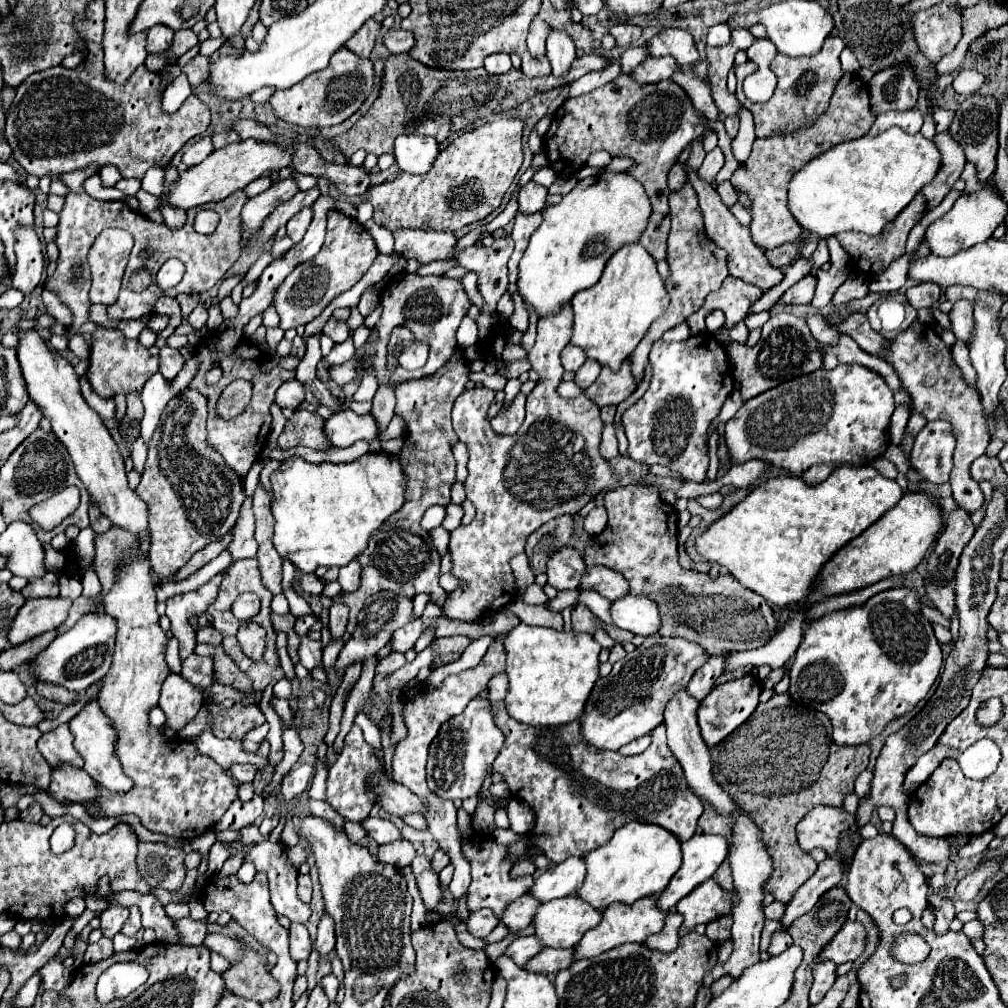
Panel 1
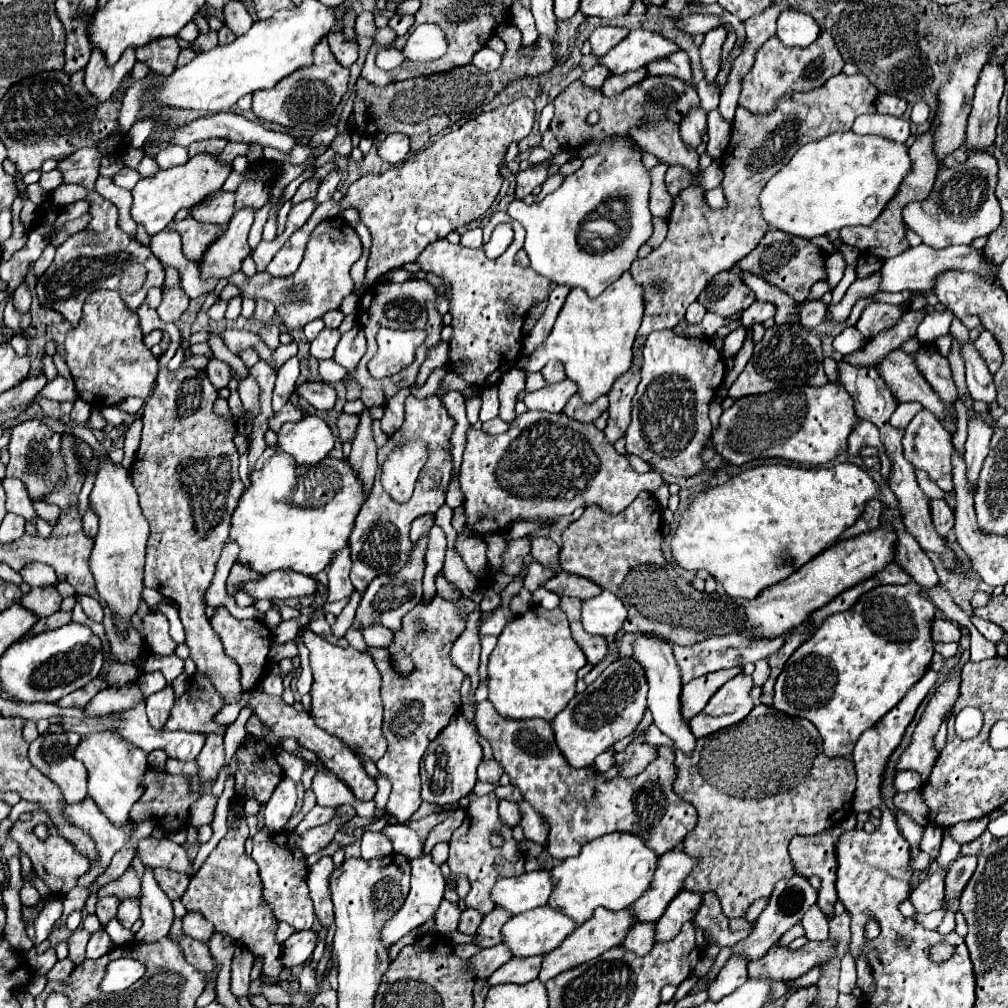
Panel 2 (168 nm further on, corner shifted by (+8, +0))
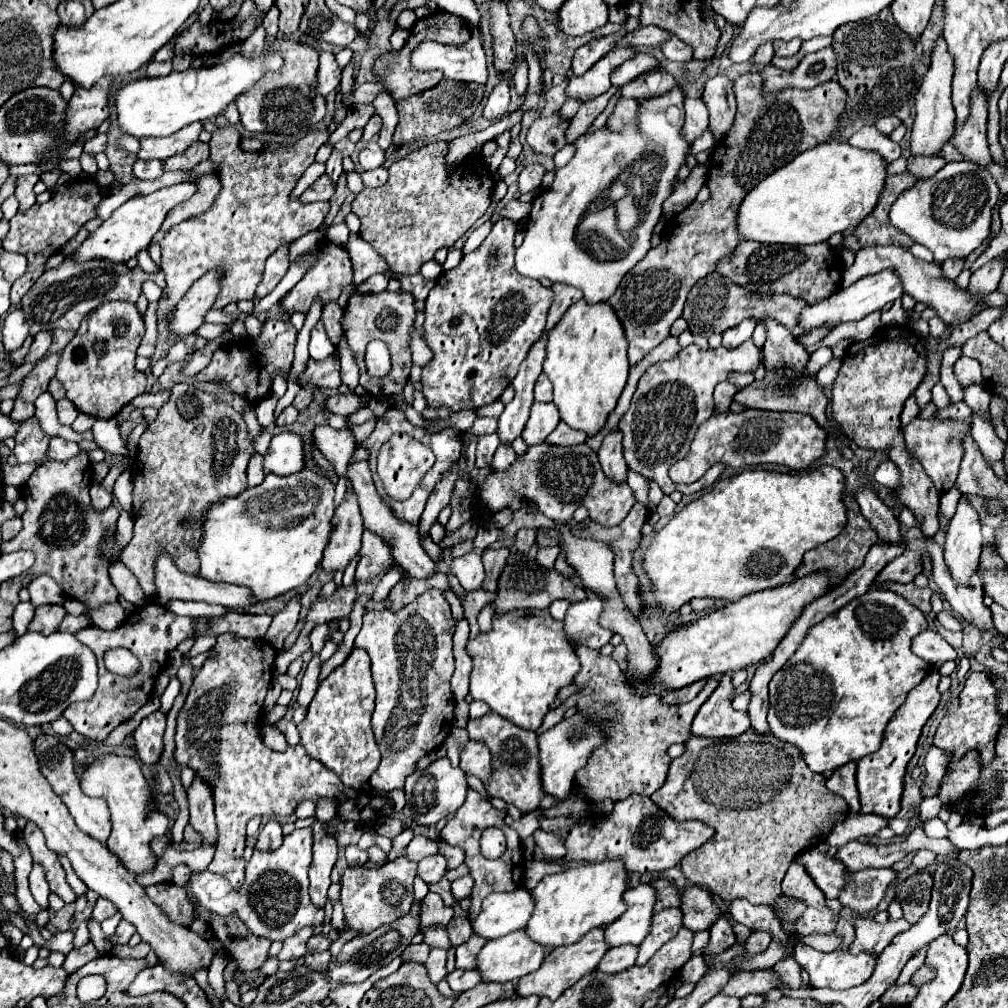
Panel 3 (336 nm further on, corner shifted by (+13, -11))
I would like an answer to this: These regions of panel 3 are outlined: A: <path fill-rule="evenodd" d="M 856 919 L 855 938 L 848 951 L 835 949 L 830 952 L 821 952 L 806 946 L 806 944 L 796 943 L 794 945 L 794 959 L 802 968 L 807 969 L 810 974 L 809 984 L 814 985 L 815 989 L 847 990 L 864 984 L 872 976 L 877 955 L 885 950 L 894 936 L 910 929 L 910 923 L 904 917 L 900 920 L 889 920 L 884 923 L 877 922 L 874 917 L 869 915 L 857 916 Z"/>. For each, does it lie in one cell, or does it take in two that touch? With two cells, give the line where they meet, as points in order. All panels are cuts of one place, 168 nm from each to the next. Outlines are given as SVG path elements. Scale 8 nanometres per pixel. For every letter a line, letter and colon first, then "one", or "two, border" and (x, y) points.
A: two, border (847, 951), (854, 953), (872, 952), (876, 956)

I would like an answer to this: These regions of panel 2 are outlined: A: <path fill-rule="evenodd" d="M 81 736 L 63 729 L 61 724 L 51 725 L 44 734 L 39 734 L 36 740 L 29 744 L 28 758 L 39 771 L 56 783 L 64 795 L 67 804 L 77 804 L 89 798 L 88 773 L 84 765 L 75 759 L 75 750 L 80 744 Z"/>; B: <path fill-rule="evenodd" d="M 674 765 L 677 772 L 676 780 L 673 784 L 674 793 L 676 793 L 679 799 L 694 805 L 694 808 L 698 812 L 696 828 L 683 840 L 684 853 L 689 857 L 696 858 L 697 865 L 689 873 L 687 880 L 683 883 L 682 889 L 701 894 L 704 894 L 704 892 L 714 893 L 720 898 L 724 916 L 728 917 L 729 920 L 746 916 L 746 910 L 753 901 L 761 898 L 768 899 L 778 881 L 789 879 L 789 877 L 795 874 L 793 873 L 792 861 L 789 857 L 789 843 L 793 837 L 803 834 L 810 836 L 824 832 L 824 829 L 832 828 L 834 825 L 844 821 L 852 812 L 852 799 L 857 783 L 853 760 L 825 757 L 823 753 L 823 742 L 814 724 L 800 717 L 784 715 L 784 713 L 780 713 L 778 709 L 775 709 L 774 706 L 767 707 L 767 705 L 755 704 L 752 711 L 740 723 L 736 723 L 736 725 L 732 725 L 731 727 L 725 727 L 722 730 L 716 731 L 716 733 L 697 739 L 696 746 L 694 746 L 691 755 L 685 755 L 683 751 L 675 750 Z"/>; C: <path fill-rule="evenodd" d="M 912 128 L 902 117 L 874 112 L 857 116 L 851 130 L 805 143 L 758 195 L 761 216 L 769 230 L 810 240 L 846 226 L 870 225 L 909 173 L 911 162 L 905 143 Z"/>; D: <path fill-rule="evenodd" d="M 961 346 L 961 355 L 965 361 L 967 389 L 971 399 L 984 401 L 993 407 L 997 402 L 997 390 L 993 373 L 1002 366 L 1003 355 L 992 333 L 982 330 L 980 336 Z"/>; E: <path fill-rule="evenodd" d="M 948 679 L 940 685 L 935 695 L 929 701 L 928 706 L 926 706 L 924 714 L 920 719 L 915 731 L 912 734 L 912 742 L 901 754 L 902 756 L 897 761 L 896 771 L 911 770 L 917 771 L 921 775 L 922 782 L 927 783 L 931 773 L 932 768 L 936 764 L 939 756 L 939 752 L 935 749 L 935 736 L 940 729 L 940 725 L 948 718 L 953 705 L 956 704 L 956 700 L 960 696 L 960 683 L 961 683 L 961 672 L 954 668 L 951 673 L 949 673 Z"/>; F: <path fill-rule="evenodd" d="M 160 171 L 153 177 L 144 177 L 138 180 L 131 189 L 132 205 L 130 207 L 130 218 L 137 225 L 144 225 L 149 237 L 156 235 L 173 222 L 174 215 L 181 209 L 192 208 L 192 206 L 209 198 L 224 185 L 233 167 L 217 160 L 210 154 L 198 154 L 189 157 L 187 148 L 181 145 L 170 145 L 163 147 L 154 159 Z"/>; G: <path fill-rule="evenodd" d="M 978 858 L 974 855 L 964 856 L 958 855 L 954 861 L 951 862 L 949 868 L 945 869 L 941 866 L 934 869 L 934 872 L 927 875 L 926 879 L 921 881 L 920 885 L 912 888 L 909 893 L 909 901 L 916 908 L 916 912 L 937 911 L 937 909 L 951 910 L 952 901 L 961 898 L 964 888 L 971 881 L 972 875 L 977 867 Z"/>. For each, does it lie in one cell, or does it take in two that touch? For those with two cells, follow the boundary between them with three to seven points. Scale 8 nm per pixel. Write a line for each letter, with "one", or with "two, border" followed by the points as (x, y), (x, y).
A: one
B: one
C: two, border (851, 130), (858, 134), (875, 134), (897, 143), (904, 143)
D: two, border (973, 342), (976, 352), (992, 373)
E: one
F: two, border (191, 158), (184, 164), (160, 170)
G: two, border (946, 869), (944, 888), (941, 907)

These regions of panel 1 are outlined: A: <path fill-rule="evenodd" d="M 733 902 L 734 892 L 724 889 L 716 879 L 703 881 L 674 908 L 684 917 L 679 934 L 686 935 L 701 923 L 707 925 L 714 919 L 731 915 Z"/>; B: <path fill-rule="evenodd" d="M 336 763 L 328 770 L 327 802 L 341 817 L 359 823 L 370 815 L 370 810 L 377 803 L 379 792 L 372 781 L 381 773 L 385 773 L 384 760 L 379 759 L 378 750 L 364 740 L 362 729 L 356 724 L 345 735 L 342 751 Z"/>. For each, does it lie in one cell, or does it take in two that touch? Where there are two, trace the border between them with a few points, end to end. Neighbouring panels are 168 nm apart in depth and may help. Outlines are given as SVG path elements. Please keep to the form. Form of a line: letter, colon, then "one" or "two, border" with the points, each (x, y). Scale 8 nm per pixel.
A: one
B: one

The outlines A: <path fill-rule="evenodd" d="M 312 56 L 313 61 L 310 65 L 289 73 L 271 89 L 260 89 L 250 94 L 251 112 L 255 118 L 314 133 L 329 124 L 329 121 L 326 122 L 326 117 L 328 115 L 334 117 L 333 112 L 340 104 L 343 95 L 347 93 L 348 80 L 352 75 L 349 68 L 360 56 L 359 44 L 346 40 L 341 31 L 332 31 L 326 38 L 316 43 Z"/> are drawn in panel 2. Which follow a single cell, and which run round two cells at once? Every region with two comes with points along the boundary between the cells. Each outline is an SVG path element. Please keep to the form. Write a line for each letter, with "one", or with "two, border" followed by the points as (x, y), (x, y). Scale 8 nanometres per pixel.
A: two, border (326, 38), (334, 58), (348, 68)

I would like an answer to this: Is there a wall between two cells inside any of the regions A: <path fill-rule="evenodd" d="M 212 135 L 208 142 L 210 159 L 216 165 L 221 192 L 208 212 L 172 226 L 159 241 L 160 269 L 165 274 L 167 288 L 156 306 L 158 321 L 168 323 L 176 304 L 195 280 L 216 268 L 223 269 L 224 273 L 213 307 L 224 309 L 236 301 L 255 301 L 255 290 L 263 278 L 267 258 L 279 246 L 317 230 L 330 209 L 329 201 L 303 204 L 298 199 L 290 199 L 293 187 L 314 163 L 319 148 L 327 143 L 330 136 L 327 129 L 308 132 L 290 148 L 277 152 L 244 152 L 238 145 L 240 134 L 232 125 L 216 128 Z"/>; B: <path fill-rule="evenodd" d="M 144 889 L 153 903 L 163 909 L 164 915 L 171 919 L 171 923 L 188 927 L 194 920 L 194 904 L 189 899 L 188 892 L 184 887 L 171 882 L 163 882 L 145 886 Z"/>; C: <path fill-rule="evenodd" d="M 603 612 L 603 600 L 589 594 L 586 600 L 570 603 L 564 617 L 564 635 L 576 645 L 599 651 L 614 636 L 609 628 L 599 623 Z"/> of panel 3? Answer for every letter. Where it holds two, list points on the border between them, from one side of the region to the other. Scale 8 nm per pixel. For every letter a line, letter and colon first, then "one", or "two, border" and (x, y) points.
A: one
B: one
C: one

